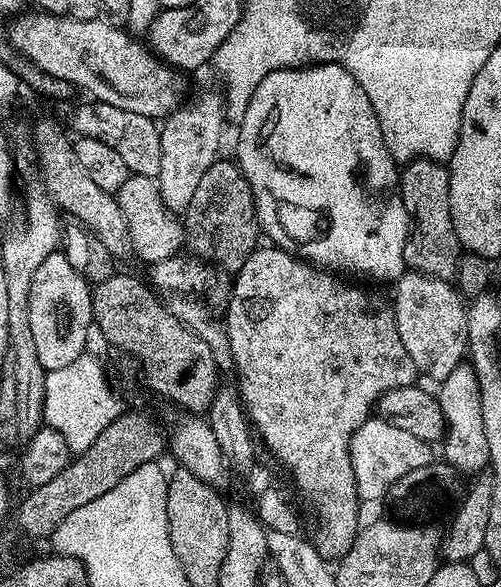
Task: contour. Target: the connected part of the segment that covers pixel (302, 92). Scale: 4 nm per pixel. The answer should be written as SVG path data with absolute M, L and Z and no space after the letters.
M322 62L314 66L297 66L295 70L270 72L270 76L266 76L266 80L262 80L262 84L254 88L254 96L250 96L250 108L246 108L246 116L238 123L238 130L240 139L236 142L234 158L254 192L260 228L263 237L271 245L295 254L297 258L302 258L317 268L327 268L345 275L361 274L362 277L373 278L376 282L392 284L405 274L404 249L410 233L410 215L400 195L400 170L386 148L382 124L378 124L378 116L370 104L370 96L362 92L358 80L354 80L349 70L342 68L338 62Z

